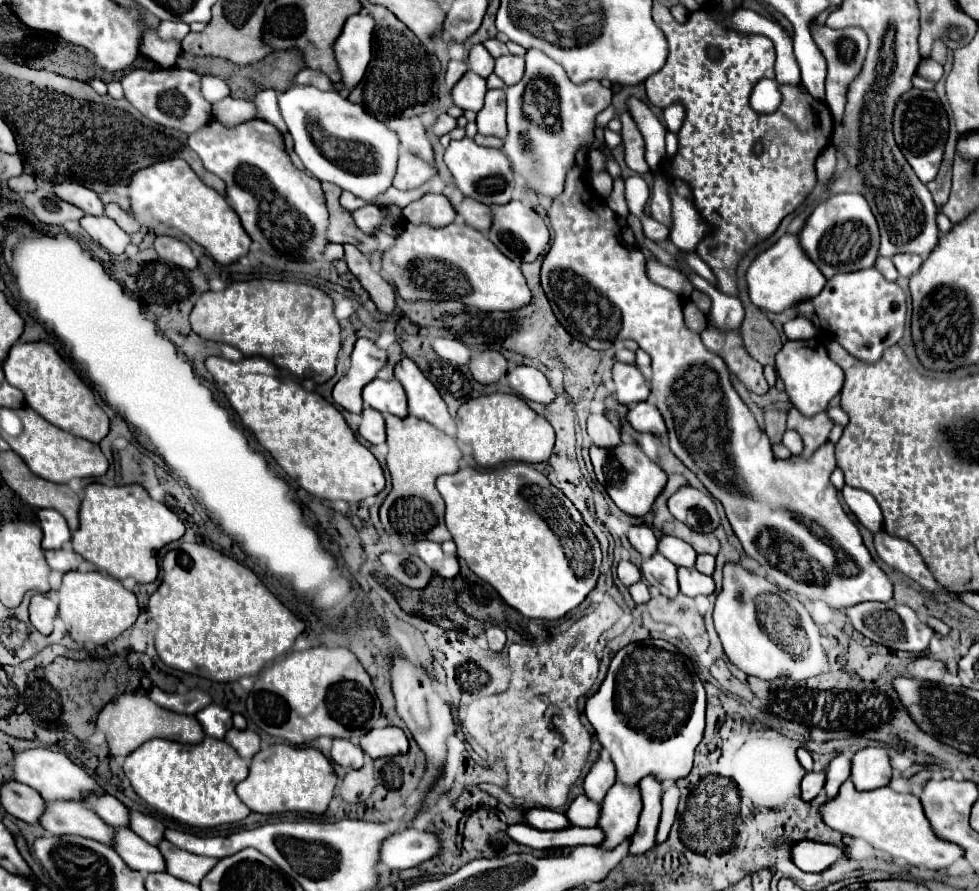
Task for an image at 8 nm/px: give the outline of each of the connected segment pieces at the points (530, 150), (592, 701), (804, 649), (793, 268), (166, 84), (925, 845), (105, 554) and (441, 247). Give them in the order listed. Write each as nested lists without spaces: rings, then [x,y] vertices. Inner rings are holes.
[[[529,50],[527,56],[527,68],[523,80],[519,80],[515,86],[507,88],[507,124],[509,124],[509,134],[505,138],[505,154],[509,156],[513,170],[523,178],[525,188],[533,190],[535,194],[543,194],[549,198],[555,198],[563,192],[565,186],[565,176],[575,164],[575,154],[583,146],[591,146],[595,140],[595,118],[599,112],[603,112],[613,98],[611,88],[601,86],[599,80],[593,80],[593,86],[577,86],[569,80],[567,72],[563,70],[561,64],[551,60],[539,50]]]
[[[643,640],[621,648],[609,666],[609,672],[601,688],[587,698],[585,714],[595,728],[601,746],[611,754],[617,780],[623,784],[637,784],[643,776],[655,774],[659,780],[681,780],[691,772],[693,754],[705,734],[705,688],[699,680],[691,660],[681,654],[671,642],[665,640]]]
[[[725,564],[723,568],[723,590],[717,596],[713,620],[715,630],[723,642],[727,658],[745,674],[757,676],[761,680],[775,680],[775,678],[791,678],[791,680],[807,680],[819,674],[829,672],[829,658],[821,644],[819,628],[813,624],[811,618],[805,616],[805,624],[801,630],[787,630],[787,648],[775,644],[759,624],[755,600],[759,594],[777,590],[769,584],[763,576],[747,572],[739,564]]]
[[[785,234],[773,246],[755,256],[745,274],[745,280],[751,302],[761,306],[761,310],[769,312],[783,312],[787,308],[793,308],[801,300],[815,298],[823,290],[823,284],[827,282],[825,276],[819,272],[819,268],[815,268],[815,264],[807,260],[803,248],[799,248],[797,236],[789,234]]]
[[[159,68],[159,70],[131,70],[123,80],[125,98],[151,122],[165,128],[175,128],[185,134],[199,130],[211,120],[211,104],[201,94],[201,76],[181,68]]]
[[[847,780],[841,786],[839,794],[819,808],[819,814],[829,828],[847,834],[851,838],[863,838],[875,850],[879,850],[881,854],[899,864],[941,870],[949,868],[955,860],[963,856],[963,850],[957,844],[943,842],[933,834],[917,796],[899,794],[889,786],[871,792],[859,792],[855,790],[853,782]]]
[[[89,484],[81,502],[81,526],[73,532],[71,544],[77,554],[95,564],[103,574],[117,580],[135,578],[139,584],[149,584],[157,578],[157,552],[165,544],[179,540],[185,534],[185,524],[163,502],[153,500],[139,484],[105,486]]]
[[[405,222],[393,244],[383,252],[381,272],[393,282],[403,300],[457,300],[481,312],[513,312],[531,300],[519,266],[509,260],[485,234],[465,222],[441,228]]]

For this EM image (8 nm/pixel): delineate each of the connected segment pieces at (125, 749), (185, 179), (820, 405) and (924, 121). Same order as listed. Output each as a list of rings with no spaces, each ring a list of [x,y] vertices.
[[[123,694],[117,700],[109,702],[97,718],[97,728],[105,732],[109,750],[113,756],[127,756],[133,750],[137,750],[145,740],[151,740],[151,738],[179,740],[183,744],[199,744],[205,738],[205,732],[195,716],[183,716],[183,714],[165,710],[157,706],[149,696],[141,696],[141,694]]]
[[[183,158],[155,162],[135,172],[127,184],[127,190],[131,198],[131,208],[137,216],[151,214],[155,220],[179,228],[191,240],[207,248],[215,262],[231,264],[249,252],[251,238],[241,226],[235,210],[219,192],[205,186]]]
[[[817,338],[785,342],[777,356],[775,368],[785,384],[785,392],[789,394],[791,404],[805,416],[815,416],[827,410],[831,398],[837,396],[843,388],[843,370],[829,358],[825,344]]]
[[[913,88],[905,96],[901,96],[901,100],[895,108],[895,116],[893,116],[893,132],[895,132],[895,140],[897,140],[899,148],[903,148],[903,154],[907,156],[907,162],[913,166],[919,180],[923,184],[931,182],[941,168],[945,140],[949,134],[949,116],[947,116],[937,92]]]

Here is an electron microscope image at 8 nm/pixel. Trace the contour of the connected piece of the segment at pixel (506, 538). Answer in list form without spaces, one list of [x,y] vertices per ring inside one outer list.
[[[513,462],[513,464],[505,464],[505,466],[489,470],[489,472],[481,472],[481,470],[475,470],[471,466],[465,466],[465,468],[459,468],[455,474],[439,476],[437,478],[437,490],[439,490],[439,494],[443,496],[443,500],[447,504],[445,524],[447,524],[449,532],[451,532],[451,536],[453,536],[453,542],[457,544],[457,556],[461,560],[465,560],[465,564],[469,566],[471,572],[475,572],[483,582],[491,584],[499,592],[499,596],[511,608],[519,610],[523,616],[527,616],[527,618],[541,618],[541,620],[557,620],[561,616],[565,616],[569,610],[577,608],[587,598],[587,594],[595,588],[597,578],[599,578],[599,568],[601,568],[601,548],[599,548],[599,542],[597,542],[595,534],[583,522],[583,518],[581,518],[579,510],[573,506],[573,502],[561,490],[557,490],[541,472],[537,472],[529,464]]]

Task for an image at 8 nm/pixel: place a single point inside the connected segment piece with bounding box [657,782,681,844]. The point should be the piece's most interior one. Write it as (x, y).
(671, 794)

